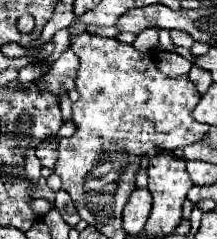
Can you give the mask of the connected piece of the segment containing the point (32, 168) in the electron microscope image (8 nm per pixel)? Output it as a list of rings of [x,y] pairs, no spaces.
[[[32,148],[26,152],[26,166],[24,166],[24,170],[26,170],[26,178],[36,186],[36,184],[38,184],[38,180],[40,180],[42,164],[38,162],[38,158],[36,158],[36,154],[34,154],[34,150],[32,150]]]

